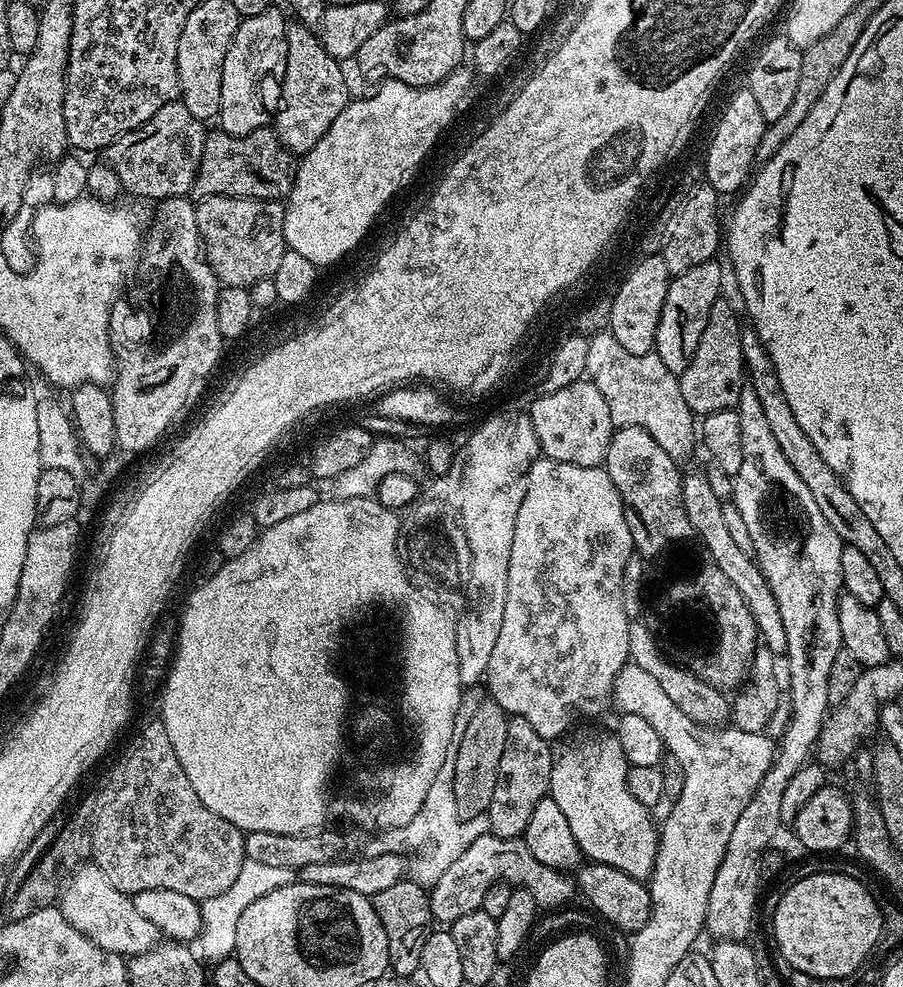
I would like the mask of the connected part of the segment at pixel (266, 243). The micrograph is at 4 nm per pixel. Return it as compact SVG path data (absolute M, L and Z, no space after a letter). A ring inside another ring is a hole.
M206 196L195 205L196 231L202 245L202 256L211 275L217 276L221 285L230 288L248 288L259 280L271 281L281 265L286 251L284 243L284 209L278 200L247 200L241 196Z

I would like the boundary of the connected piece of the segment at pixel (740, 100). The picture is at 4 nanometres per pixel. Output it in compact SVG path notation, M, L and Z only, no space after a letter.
M741 90L732 96L732 101L724 108L724 113L720 116L720 121L716 124L716 133L712 136L712 141L708 144L708 154L704 159L704 177L703 179L710 185L711 188L718 194L724 192L739 193L741 189L749 183L750 177L753 175L754 167L757 163L756 151L758 150L758 142L762 142L762 136L766 127L766 121L762 110L758 108L758 102L755 101L755 96L752 92Z

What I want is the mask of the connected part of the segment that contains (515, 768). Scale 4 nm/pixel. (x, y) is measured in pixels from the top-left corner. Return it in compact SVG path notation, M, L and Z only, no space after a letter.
M511 717L506 730L506 750L502 750L502 762L498 766L498 782L494 782L494 798L486 815L489 818L491 835L501 836L507 840L523 837L530 822L530 814L542 797L549 795L552 783L552 762L554 748L549 741L526 718Z

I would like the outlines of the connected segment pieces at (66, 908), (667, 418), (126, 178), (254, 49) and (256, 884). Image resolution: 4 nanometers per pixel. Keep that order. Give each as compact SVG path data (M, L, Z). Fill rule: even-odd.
M95 862L87 863L81 868L73 867L60 889L58 907L66 922L74 930L78 930L78 934L88 938L102 950L114 952L121 958L131 958L157 947L161 943L162 933L156 929L154 922L146 922L146 918L142 918L142 914L138 914L138 910L132 904L132 896L119 892L110 882L110 878L106 878L106 874L102 874L102 870Z
M605 330L589 339L586 366L588 367L587 379L591 380L594 386L598 386L598 394L602 394L602 398L606 398L606 406L610 406L613 425L633 424L646 430L646 434L650 434L650 438L654 438L654 442L658 442L658 446L662 446L662 450L666 450L666 454L670 454L670 458L677 462L683 462L686 458L688 460L693 455L694 413L686 406L686 398L682 398L677 373L666 370L665 363L662 362L662 358L656 356L655 351L630 354L630 350L622 350L622 346L618 346L611 331Z
M182 102L163 104L142 126L122 134L109 148L103 149L103 163L108 164L118 174L121 189L132 196L149 196L155 202L166 201L171 196L187 197L196 181L196 171L200 168L200 159L204 153L206 135L205 121L194 118Z
M279 7L267 8L262 14L245 16L241 19L238 30L232 39L230 50L226 54L226 62L222 66L222 102L218 124L232 136L245 136L254 130L265 127L270 120L270 108L264 105L263 80L283 77L284 64L288 60L288 25L289 21L278 10Z
M246 858L241 873L238 874L238 878L234 880L234 884L230 886L229 890L201 903L200 935L197 939L189 941L188 944L192 956L198 962L205 962L204 960L206 960L209 964L231 957L236 949L237 924L238 918L242 916L242 911L246 910L251 902L256 901L263 894L268 894L274 889L280 889L282 886L295 884L297 880L298 874L295 869L263 865L262 862Z

